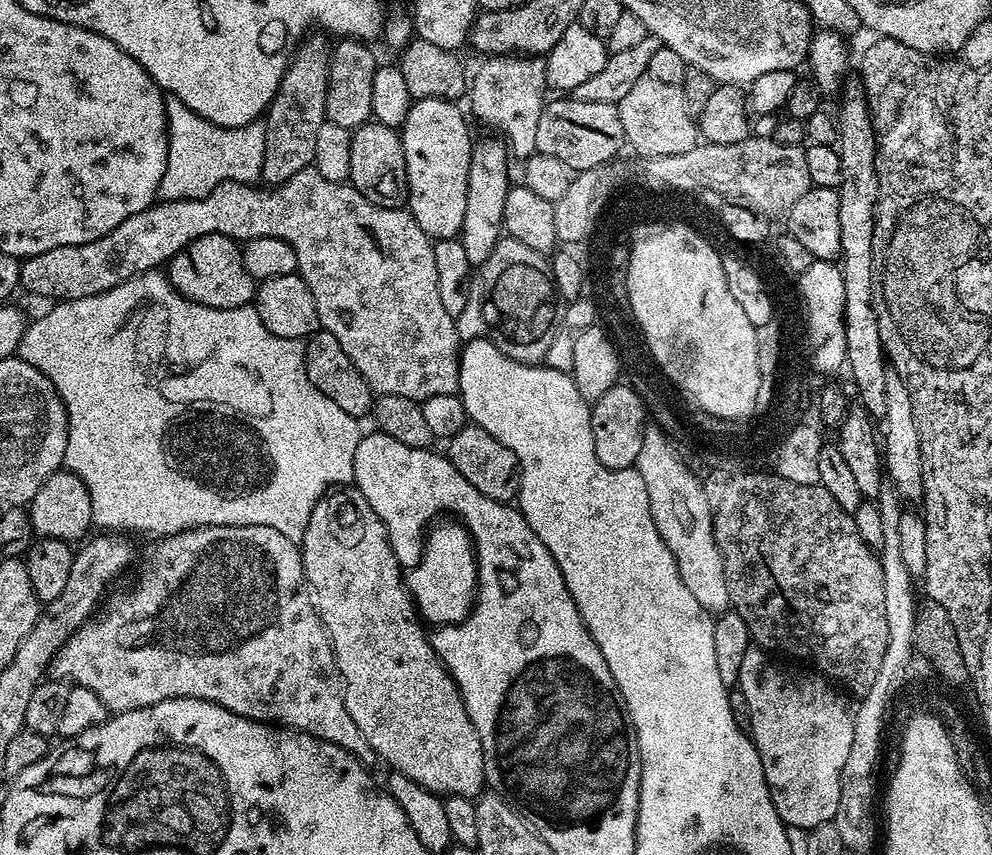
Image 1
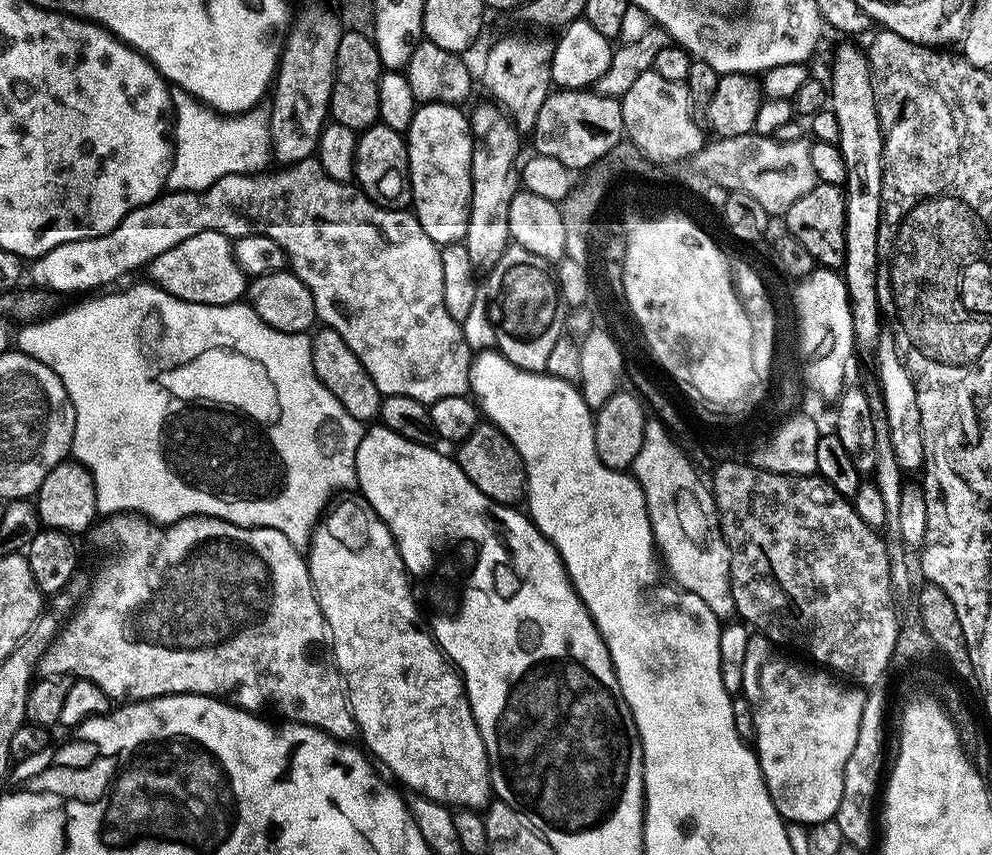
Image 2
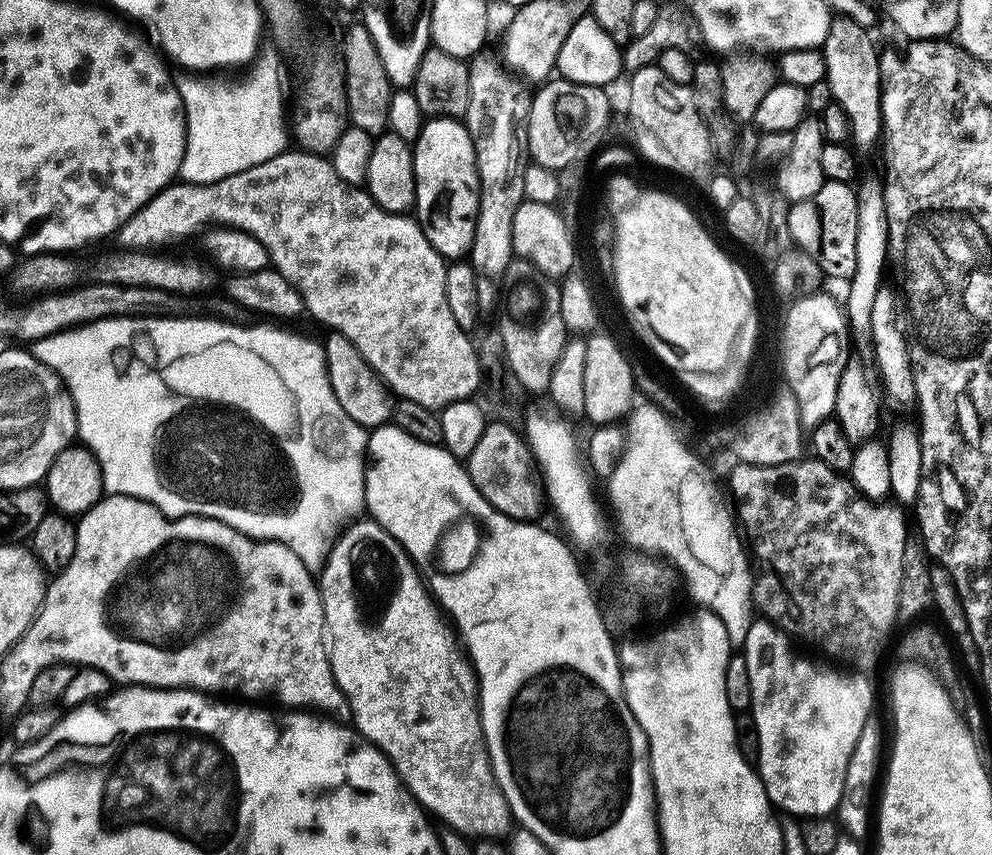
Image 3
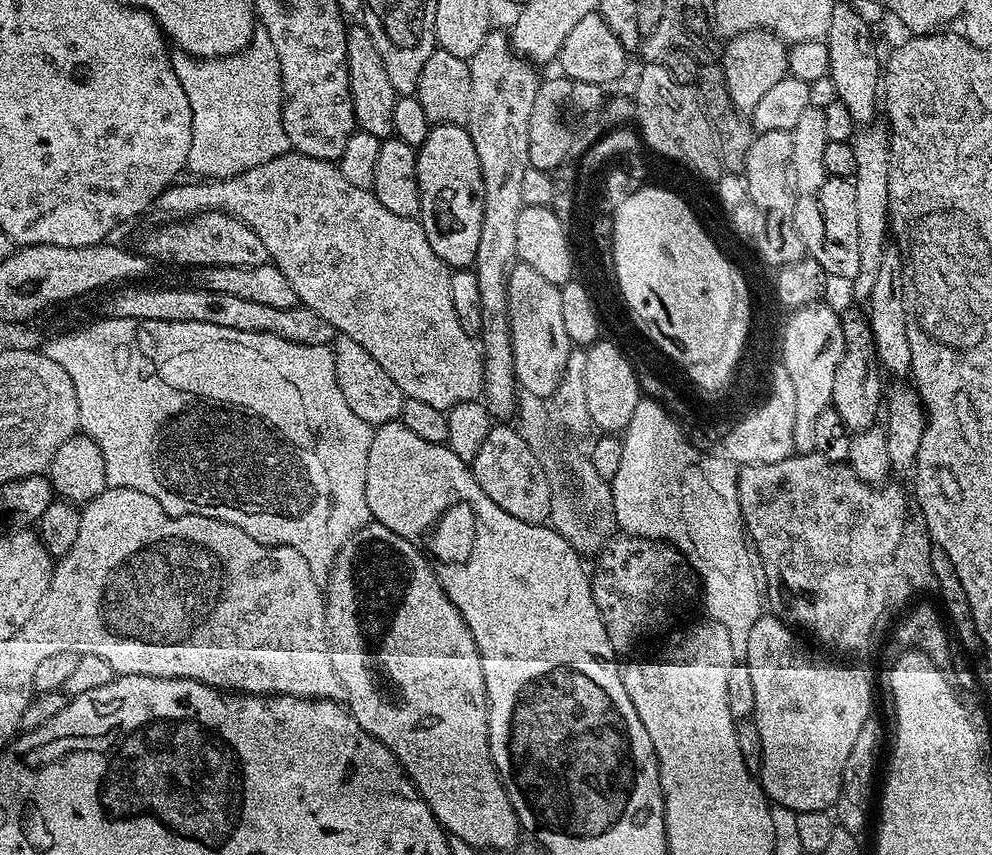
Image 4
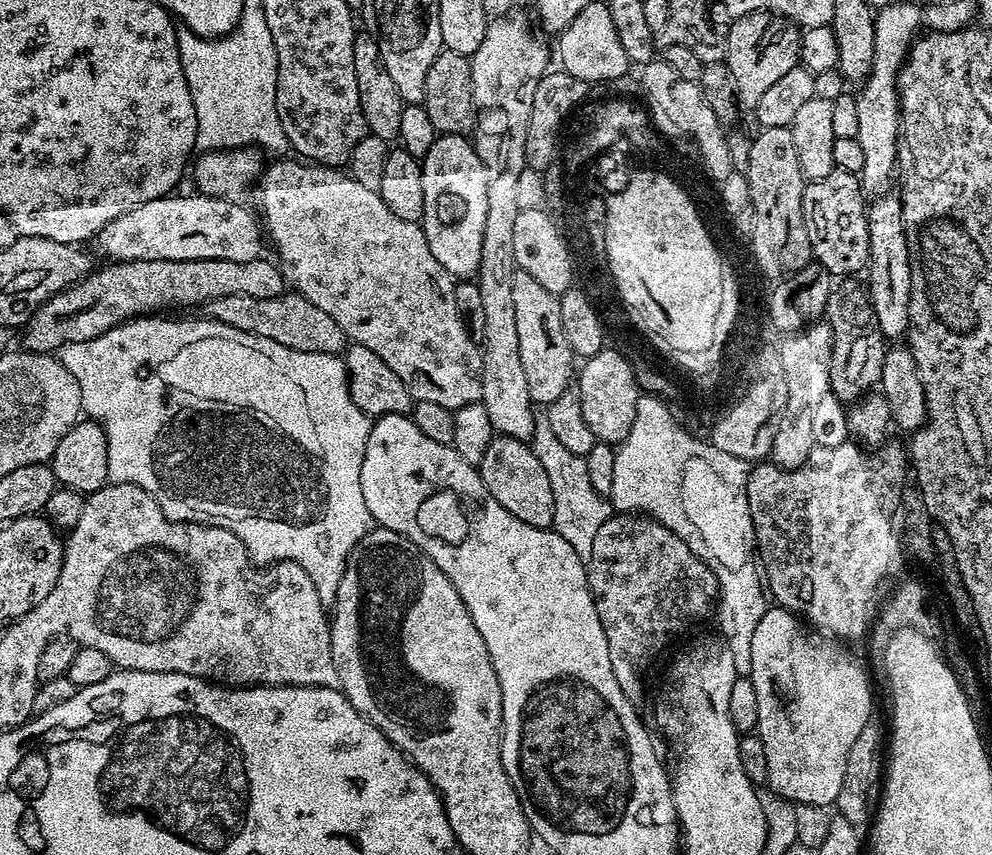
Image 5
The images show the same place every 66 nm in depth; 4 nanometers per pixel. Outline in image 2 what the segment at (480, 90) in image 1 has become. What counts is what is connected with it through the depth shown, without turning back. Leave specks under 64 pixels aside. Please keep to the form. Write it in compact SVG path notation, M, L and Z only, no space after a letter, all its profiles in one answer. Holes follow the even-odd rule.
M504 36L488 52L484 60L484 84L492 91L491 96L512 117L521 133L531 133L536 124L538 110L542 110L542 102L546 102L549 92L553 91L552 82L552 50L554 44L548 40L531 40L528 36Z

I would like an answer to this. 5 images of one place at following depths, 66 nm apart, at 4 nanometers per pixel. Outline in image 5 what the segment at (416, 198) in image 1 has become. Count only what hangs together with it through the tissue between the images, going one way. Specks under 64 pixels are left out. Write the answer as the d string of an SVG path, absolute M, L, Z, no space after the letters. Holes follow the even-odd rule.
M437 135L434 146L423 156L420 169L424 199L422 227L430 254L434 254L457 281L475 277L482 262L482 230L486 230L486 170L482 158L478 158L475 143L468 136Z

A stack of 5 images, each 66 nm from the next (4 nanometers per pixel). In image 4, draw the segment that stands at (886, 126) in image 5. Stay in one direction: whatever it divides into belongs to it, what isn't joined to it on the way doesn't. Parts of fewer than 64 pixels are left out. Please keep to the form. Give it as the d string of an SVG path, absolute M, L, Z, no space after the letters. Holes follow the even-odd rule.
M881 127L868 131L862 138L857 137L852 144L854 158L858 166L853 179L855 202L858 217L859 272L851 281L850 288L856 299L866 302L877 278L878 266L881 264L890 217L888 214L888 165L892 162L892 150L887 131Z

